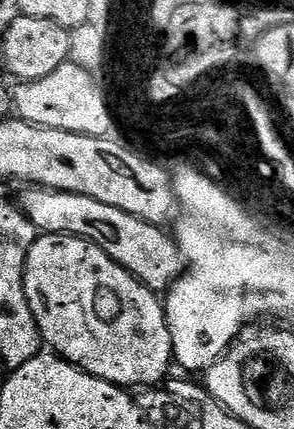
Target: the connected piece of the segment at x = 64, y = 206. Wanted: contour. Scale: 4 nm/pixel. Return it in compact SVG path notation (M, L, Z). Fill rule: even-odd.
M29 187L26 193L19 198L19 204L25 214L31 219L33 226L42 234L64 233L71 237L82 237L93 245L97 245L112 261L119 263L131 275L135 275L145 284L148 289L154 291L168 290L169 286L181 276L183 262L181 253L177 250L176 242L172 236L164 232L164 228L149 225L145 221L135 219L115 207L107 207L107 203L99 203L90 197L75 195L74 193L61 193L57 189L43 189L40 187Z

